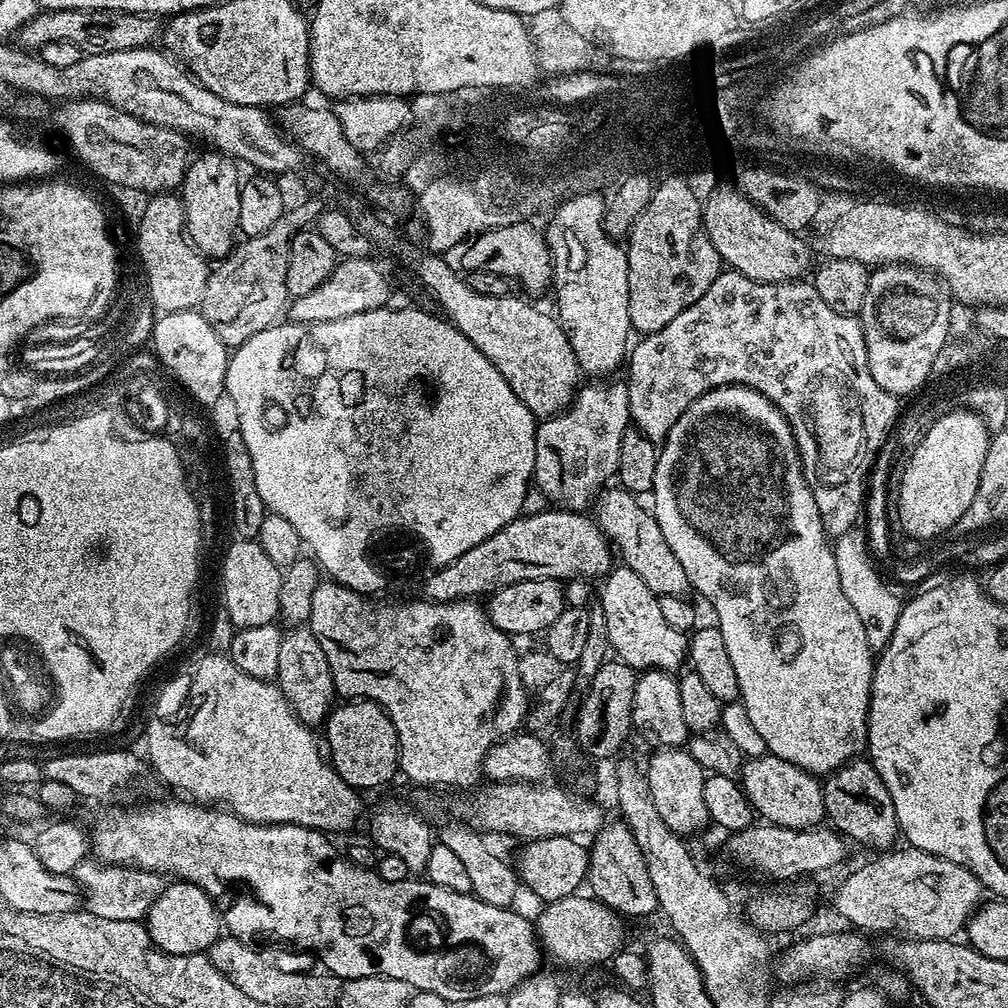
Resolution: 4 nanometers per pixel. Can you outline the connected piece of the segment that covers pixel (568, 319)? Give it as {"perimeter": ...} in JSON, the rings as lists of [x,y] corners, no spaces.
{"perimeter":[[[591,190],[584,193],[578,193],[575,196],[567,197],[561,204],[557,205],[555,211],[547,217],[548,228],[543,229],[544,241],[548,244],[552,252],[552,284],[554,292],[556,288],[556,310],[555,315],[558,317],[559,324],[564,328],[573,348],[574,358],[577,359],[577,365],[581,373],[588,378],[608,378],[616,367],[625,363],[626,357],[630,352],[630,333],[632,332],[632,323],[630,322],[630,286],[628,285],[628,253],[615,239],[607,236],[606,230],[603,229],[603,214],[605,208],[605,197],[600,197],[599,191]]]}

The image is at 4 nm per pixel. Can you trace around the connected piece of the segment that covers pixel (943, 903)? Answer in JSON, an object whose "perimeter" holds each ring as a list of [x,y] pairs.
{"perimeter":[[[911,846],[884,850],[877,860],[852,872],[836,888],[836,897],[830,900],[831,907],[847,917],[853,929],[864,934],[872,932],[901,932],[899,935],[913,940],[950,940],[965,931],[968,919],[976,913],[986,896],[986,889],[958,862],[950,862],[941,856],[923,852]]]}

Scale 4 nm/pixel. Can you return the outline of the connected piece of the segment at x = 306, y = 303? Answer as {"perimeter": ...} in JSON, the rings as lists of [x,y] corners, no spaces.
{"perimeter":[[[368,256],[344,258],[336,269],[310,294],[295,297],[287,305],[286,316],[289,321],[309,324],[310,322],[334,322],[334,318],[350,318],[350,314],[362,314],[375,308],[385,307],[393,295],[394,287],[388,281],[384,268],[378,261]]]}

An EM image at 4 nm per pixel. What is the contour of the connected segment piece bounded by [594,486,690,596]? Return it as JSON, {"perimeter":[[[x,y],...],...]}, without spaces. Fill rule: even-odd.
{"perimeter":[[[608,486],[601,491],[594,504],[594,519],[601,531],[614,545],[615,551],[622,559],[623,567],[634,570],[650,590],[666,596],[684,596],[690,585],[686,578],[686,570],[682,570],[682,562],[674,556],[674,550],[666,546],[666,538],[662,538],[662,530],[656,517],[647,507],[639,504],[633,493],[619,486]]]}

